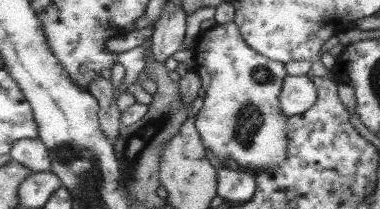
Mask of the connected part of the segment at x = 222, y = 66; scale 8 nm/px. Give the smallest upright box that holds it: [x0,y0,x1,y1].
[191,22,287,173]

